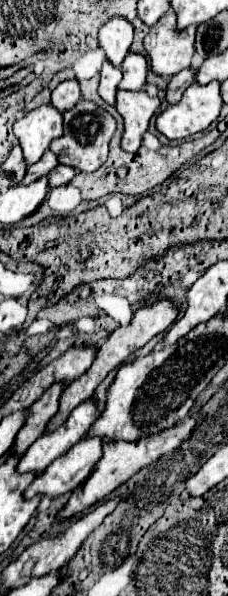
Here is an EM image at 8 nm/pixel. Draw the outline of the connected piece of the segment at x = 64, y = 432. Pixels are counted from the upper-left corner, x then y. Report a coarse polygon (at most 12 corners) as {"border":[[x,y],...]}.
{"border":[[91,398],[61,428],[37,438],[19,460],[19,474],[39,476],[95,422]]}

